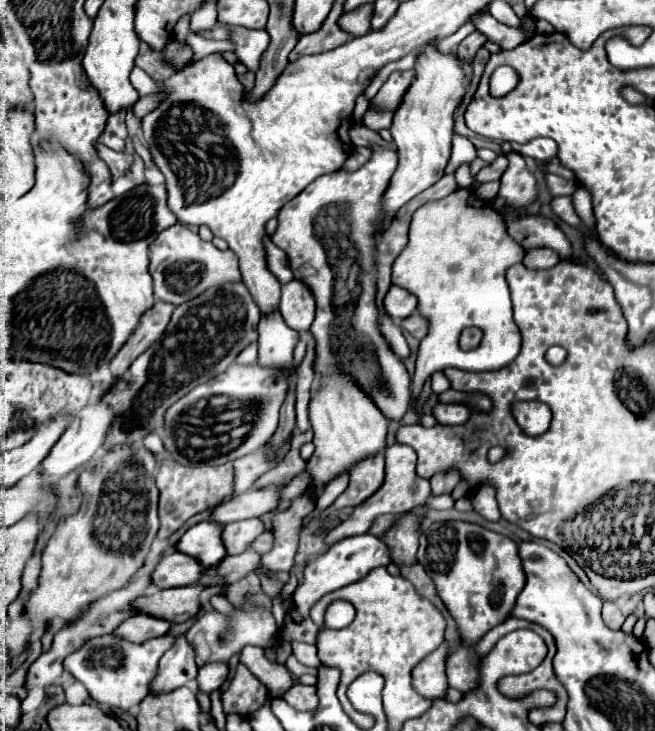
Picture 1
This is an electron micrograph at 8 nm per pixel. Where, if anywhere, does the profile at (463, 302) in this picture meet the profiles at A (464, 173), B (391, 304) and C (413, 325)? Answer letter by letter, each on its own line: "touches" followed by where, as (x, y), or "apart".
A: touches (465, 187)
B: touches (410, 293)
C: touches (428, 323)

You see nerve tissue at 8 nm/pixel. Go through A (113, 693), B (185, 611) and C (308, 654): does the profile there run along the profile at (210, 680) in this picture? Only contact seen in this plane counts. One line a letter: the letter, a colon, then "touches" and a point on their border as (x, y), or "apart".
A: apart
B: apart
C: apart

